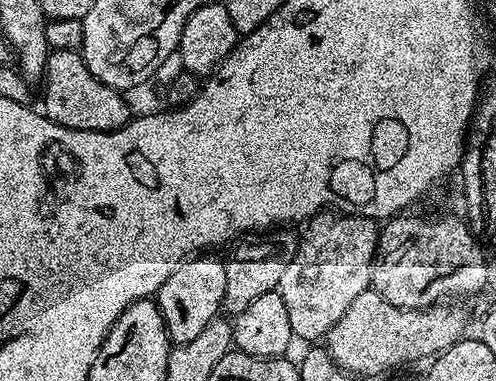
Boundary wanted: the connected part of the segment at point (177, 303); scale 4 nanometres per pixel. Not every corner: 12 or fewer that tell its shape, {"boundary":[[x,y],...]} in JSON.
{"boundary":[[186,259],[157,290],[170,344],[222,314],[225,259]]}

